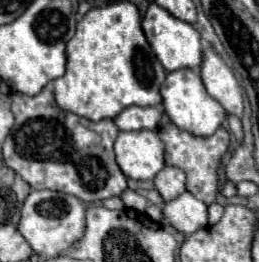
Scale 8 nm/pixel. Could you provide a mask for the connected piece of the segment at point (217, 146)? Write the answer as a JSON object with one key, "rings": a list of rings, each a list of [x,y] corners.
{"rings":[[[167,123],[157,129],[157,135],[165,143],[165,163],[171,167],[183,169],[183,173],[187,175],[187,191],[193,197],[197,197],[199,201],[203,201],[205,205],[211,205],[217,197],[217,191],[219,191],[217,169],[219,169],[223,155],[229,149],[229,139],[231,139],[229,133],[223,127],[219,127],[217,133],[211,135],[209,139],[197,139],[197,137],[189,135],[187,131],[177,129],[173,123]]]}

